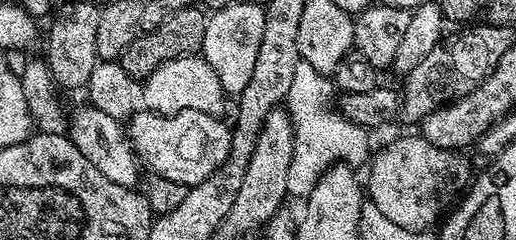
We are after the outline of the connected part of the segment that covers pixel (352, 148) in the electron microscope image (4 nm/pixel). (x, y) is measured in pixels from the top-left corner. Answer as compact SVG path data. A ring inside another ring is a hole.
M301 59L298 61L295 77L284 102L293 123L293 151L286 188L291 198L309 197L312 188L334 164L342 162L351 167L359 167L358 165L364 165L369 160L372 151L369 130L352 123L339 110L333 108L331 103L335 95L336 87L327 74L317 71L312 63Z

